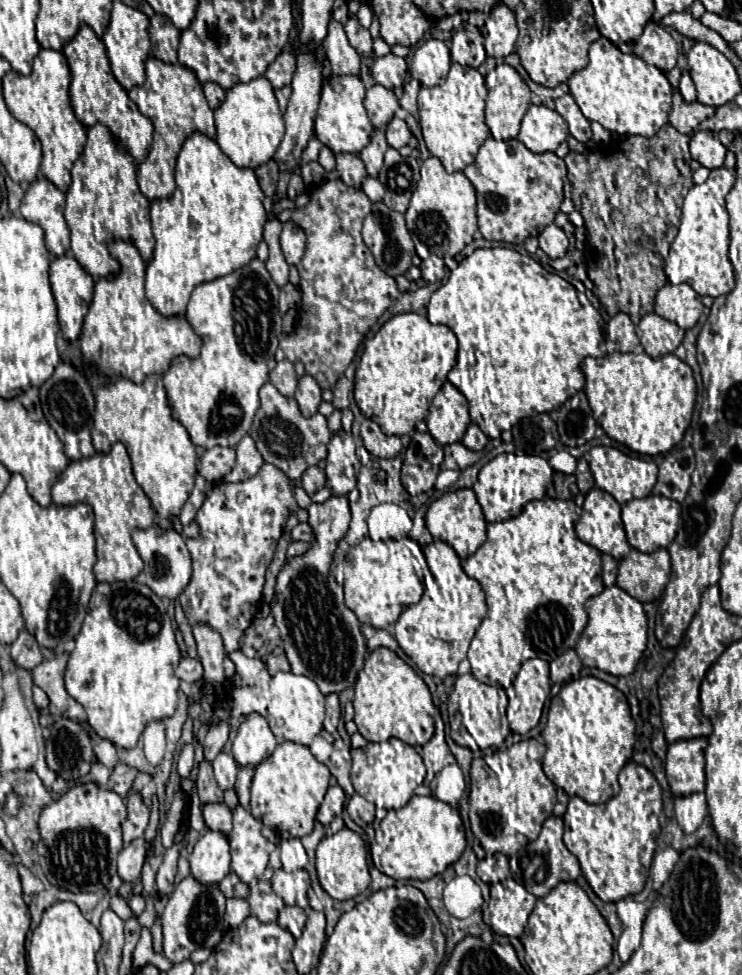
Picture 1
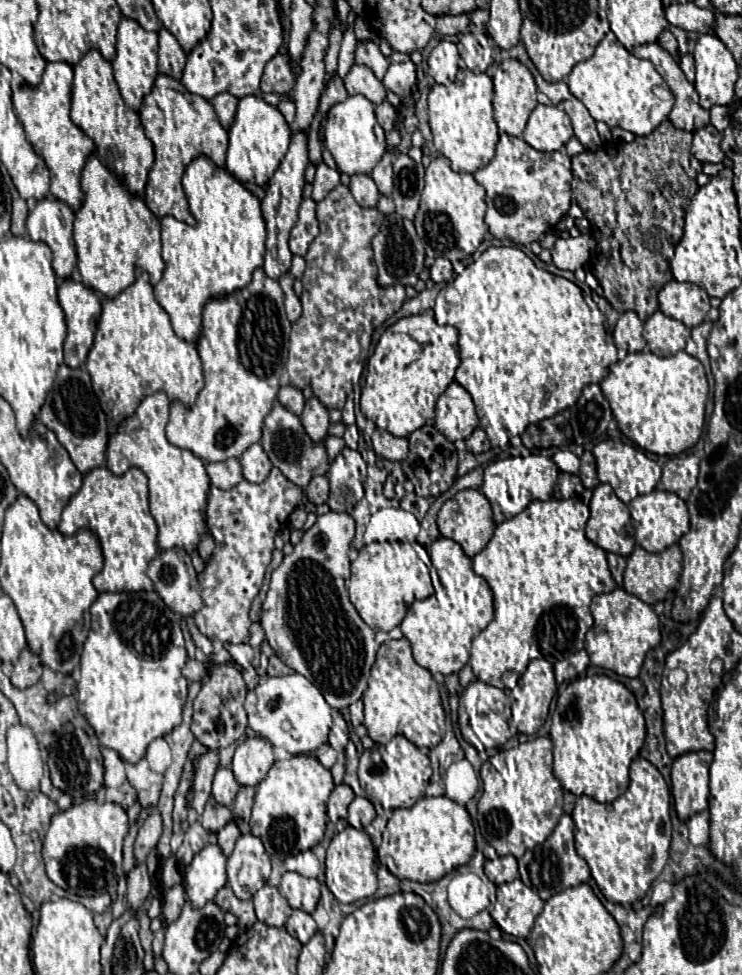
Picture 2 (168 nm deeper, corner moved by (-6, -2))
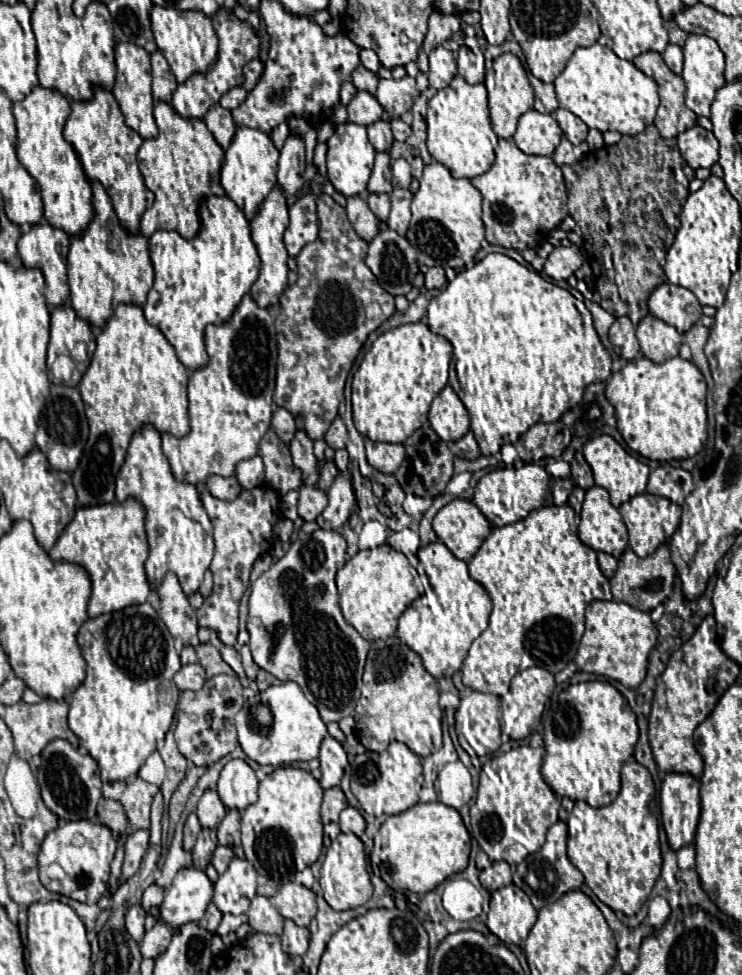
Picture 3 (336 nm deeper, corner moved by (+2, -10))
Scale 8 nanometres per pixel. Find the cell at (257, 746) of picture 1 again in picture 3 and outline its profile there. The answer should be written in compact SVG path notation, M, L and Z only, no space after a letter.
M234 758L222 768L218 780L218 796L226 808L244 810L256 800L256 790L258 778L246 760Z

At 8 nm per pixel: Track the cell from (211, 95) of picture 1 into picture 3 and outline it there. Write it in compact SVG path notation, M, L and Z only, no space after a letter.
M214 104L214 106L206 112L204 122L206 122L208 130L214 134L216 142L226 150L226 148L230 146L230 140L232 140L232 136L234 136L234 128L236 128L230 110L222 108L220 104Z

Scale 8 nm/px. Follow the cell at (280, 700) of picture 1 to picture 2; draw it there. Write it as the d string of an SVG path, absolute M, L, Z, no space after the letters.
M302 674L268 678L248 692L244 708L248 712L248 726L274 748L284 748L290 754L306 754L320 748L328 740L332 726L332 708L326 704L322 692L312 686Z

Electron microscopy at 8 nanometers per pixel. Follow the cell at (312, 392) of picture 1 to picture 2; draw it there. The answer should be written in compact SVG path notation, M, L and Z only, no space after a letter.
M310 398L300 416L306 434L314 440L314 444L322 444L328 436L328 410L320 404L318 398Z

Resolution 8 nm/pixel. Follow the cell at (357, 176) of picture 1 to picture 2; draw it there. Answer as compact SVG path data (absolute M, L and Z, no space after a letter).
M356 174L350 178L350 192L356 198L362 208L374 208L378 204L380 192L374 184L374 180L368 174Z

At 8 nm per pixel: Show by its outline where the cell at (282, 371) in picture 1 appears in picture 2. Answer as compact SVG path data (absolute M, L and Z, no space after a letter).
M286 384L286 386L280 388L280 392L278 392L278 402L280 402L284 408L290 408L290 412L294 412L296 416L300 416L302 410L304 410L304 396L302 396L302 392L300 392L298 388L290 386L290 384Z

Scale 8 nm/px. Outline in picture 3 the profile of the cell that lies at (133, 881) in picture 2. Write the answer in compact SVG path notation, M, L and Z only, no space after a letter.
M128 906L128 910L126 910L126 930L134 940L142 940L144 920L146 920L146 912L144 912L142 906Z

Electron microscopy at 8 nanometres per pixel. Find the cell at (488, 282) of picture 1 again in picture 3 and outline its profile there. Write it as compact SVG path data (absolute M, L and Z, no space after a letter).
M488 254L484 260L480 260L474 268L470 270L464 270L460 272L448 286L446 290L442 290L436 298L430 300L430 306L428 306L428 326L434 334L440 334L440 336L446 336L450 340L450 344L454 346L454 368L456 368L456 378L458 378L458 388L456 388L456 394L458 398L464 402L468 414L470 414L470 422L472 422L472 432L468 432L466 436L462 436L460 440L456 442L450 442L450 450L454 456L458 458L464 458L464 460L476 460L480 456L480 452L484 456L488 454L496 454L500 452L500 448L504 444L514 444L518 440L520 434L524 434L530 426L538 424L538 422L556 422L564 412L568 412L570 408L574 408L574 404L578 404L578 400L582 400L582 392L588 384L592 382L598 382L598 380L608 380L612 376L612 358L610 354L606 352L606 348L602 346L594 326L592 326L592 316L584 302L576 300L568 290L544 280L536 270L530 270L522 264L518 264L516 260L504 256L504 254Z

